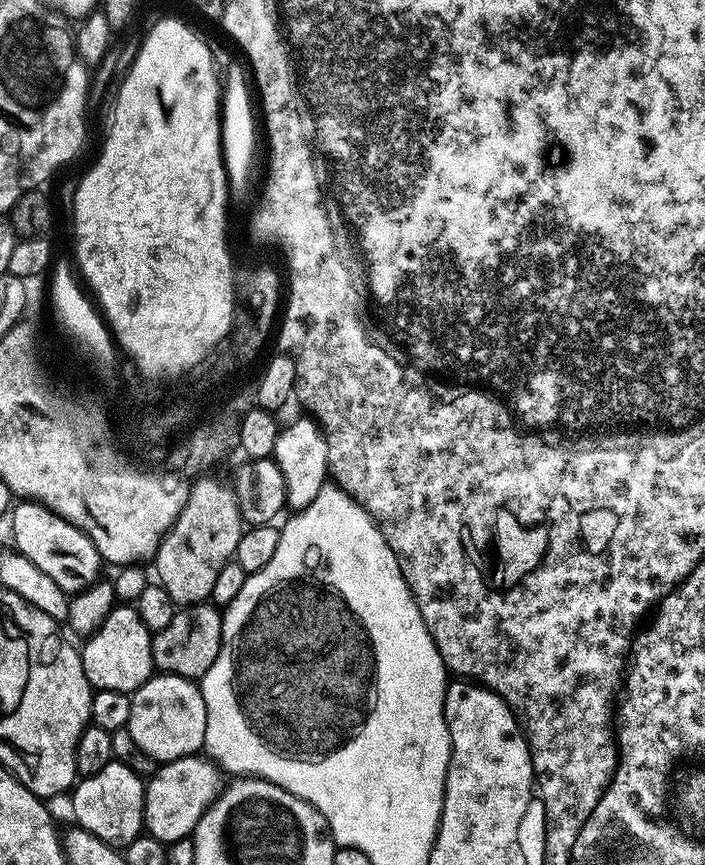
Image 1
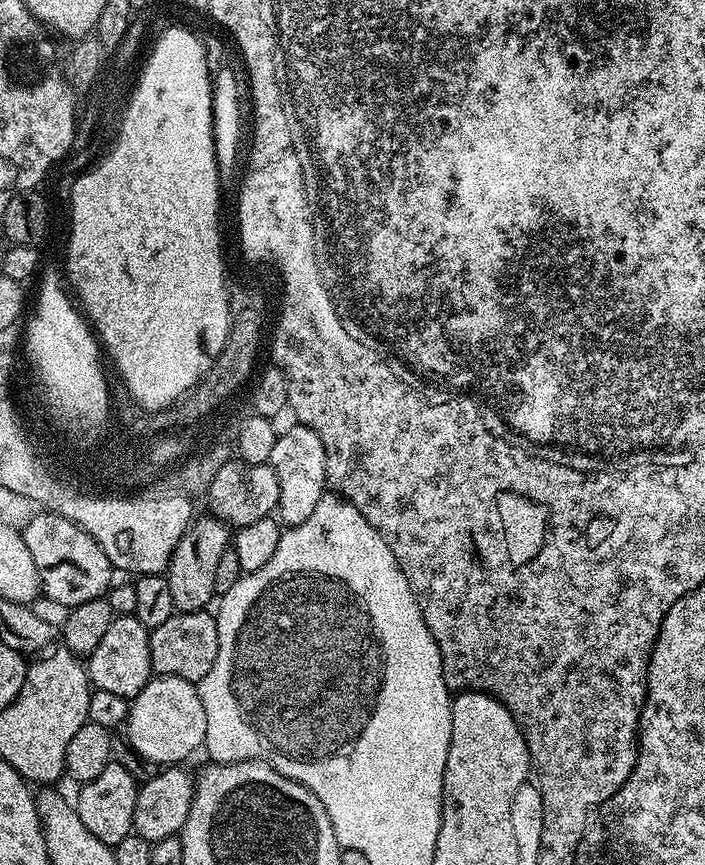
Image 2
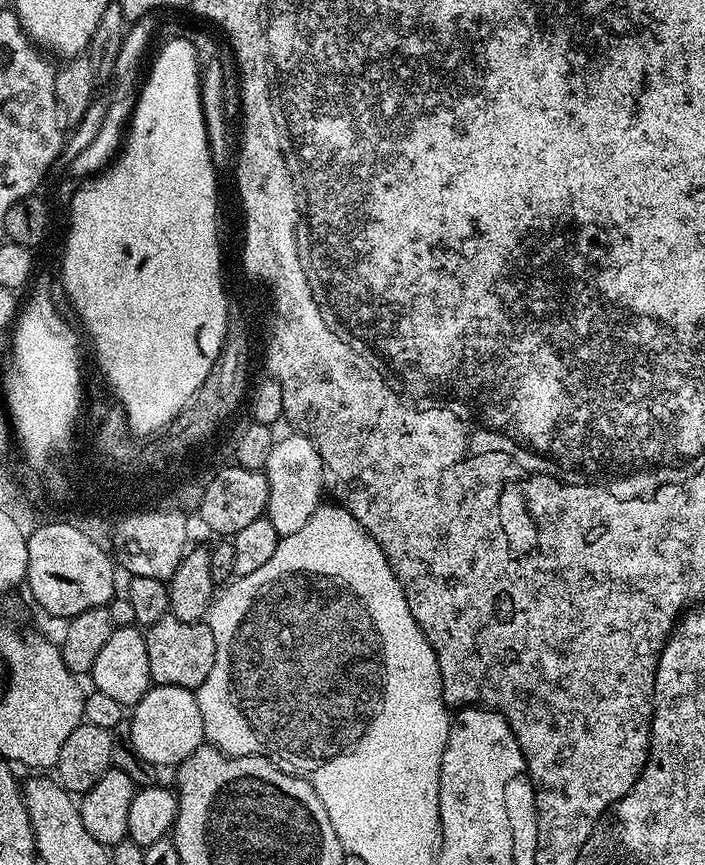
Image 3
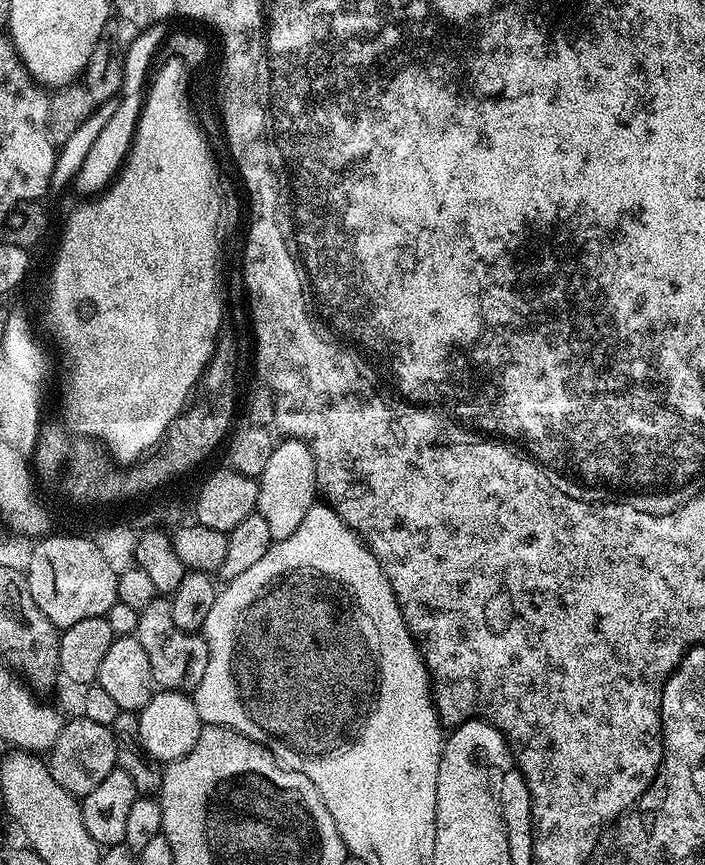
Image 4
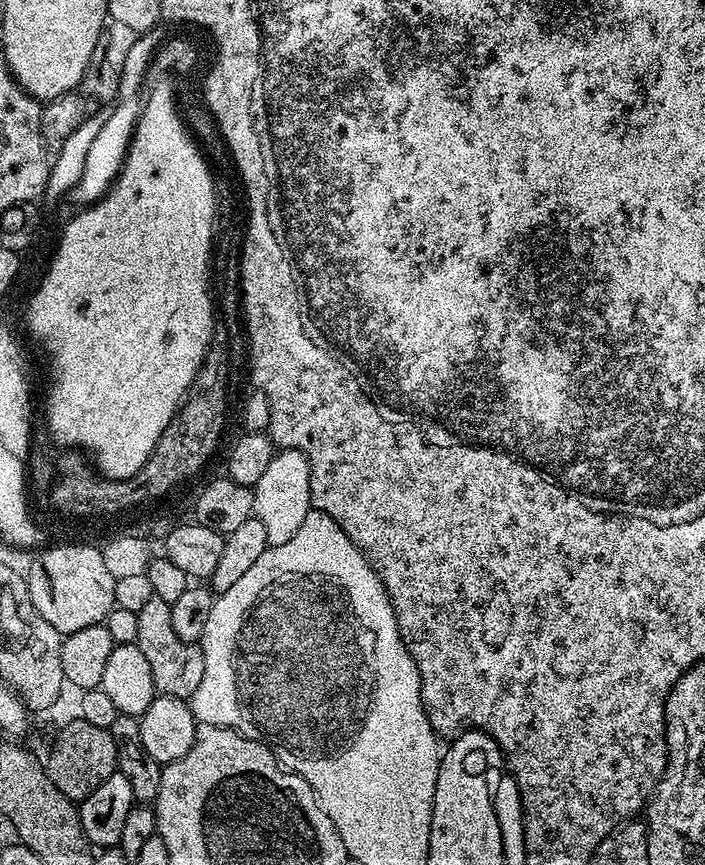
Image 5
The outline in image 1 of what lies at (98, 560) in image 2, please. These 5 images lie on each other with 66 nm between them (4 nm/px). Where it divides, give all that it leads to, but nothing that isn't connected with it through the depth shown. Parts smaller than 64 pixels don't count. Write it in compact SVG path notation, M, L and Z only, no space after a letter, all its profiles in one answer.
M35 502L17 503L11 509L11 516L15 551L29 559L34 566L38 566L39 570L42 570L51 581L56 582L64 593L84 592L101 579L100 555L94 542L90 542L90 538L81 528L76 528L69 520L63 520L45 504Z

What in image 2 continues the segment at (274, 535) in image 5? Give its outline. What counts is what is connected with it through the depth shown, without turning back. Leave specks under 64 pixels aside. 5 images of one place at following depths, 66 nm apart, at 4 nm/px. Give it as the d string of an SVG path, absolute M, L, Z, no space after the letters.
M291 426L277 435L271 458L274 474L278 474L278 520L281 525L291 526L306 522L314 514L314 506L326 495L326 454L322 438L312 428Z

